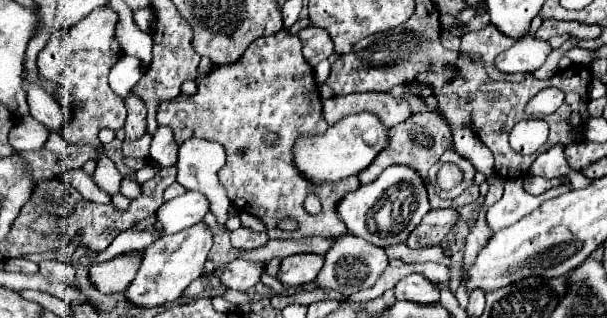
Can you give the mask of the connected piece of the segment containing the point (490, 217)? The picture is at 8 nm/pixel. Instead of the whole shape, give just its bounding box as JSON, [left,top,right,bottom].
[487,178,572,232]

